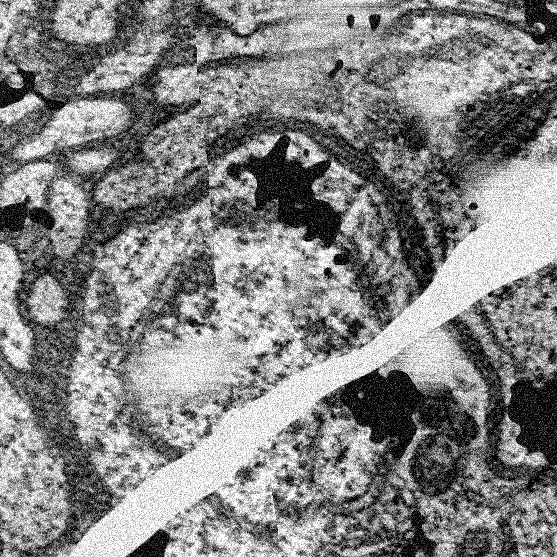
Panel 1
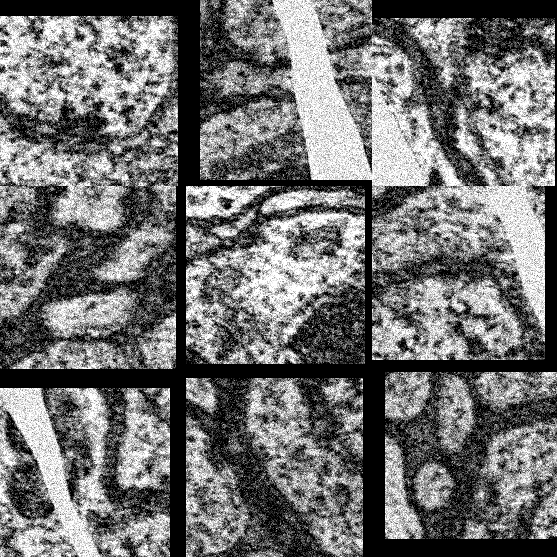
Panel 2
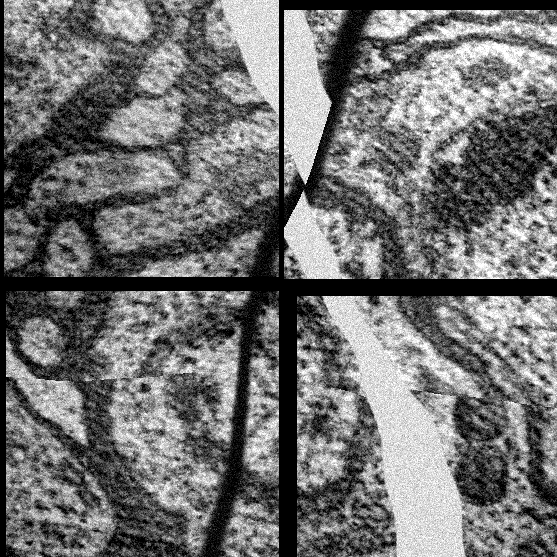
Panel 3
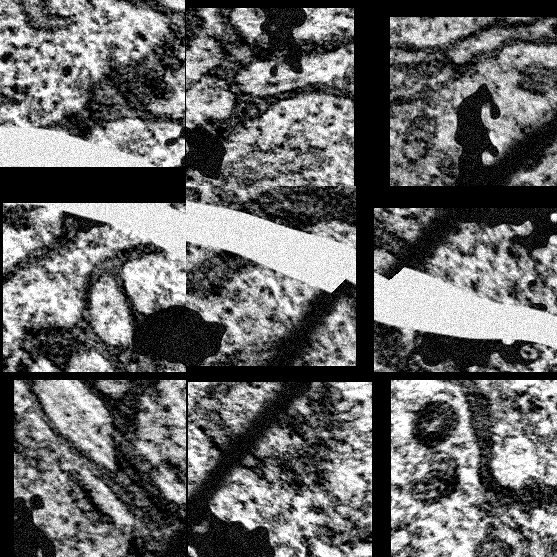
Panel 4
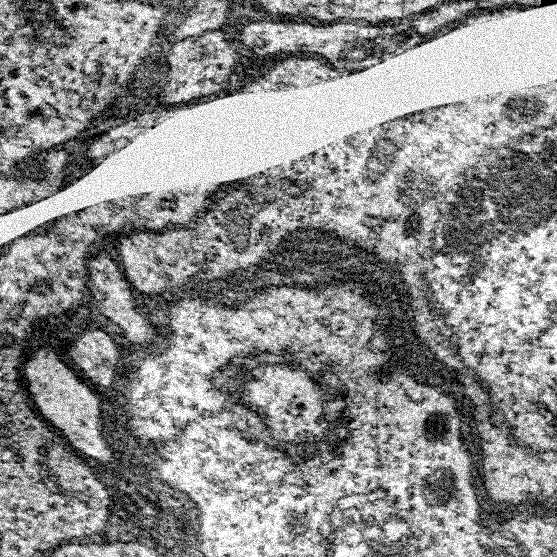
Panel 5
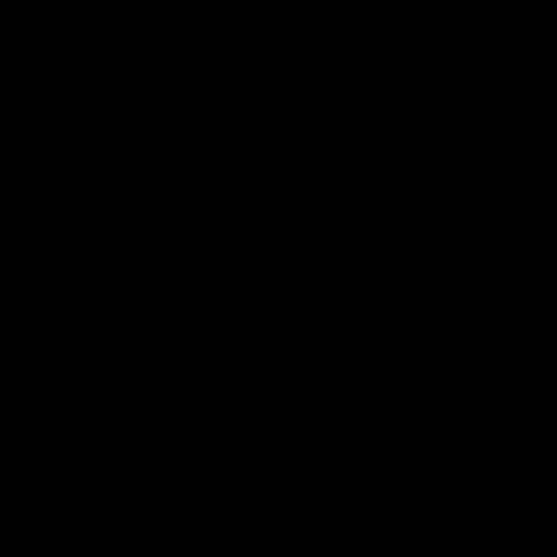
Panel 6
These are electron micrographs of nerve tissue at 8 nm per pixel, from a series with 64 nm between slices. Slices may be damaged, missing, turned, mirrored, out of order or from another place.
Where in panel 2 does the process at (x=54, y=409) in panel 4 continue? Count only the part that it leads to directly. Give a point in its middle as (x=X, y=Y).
(x=397, y=521)

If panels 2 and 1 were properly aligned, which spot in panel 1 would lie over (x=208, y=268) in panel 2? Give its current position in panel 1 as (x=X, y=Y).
(x=361, y=57)

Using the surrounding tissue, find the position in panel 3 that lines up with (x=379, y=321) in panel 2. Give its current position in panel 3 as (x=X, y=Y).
(x=205, y=346)

